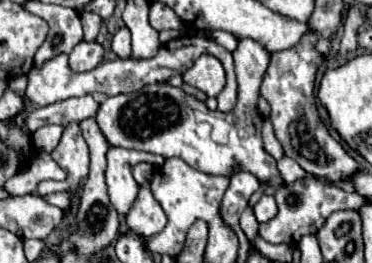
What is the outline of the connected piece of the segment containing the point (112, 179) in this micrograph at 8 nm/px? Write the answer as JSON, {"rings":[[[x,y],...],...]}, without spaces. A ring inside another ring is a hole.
{"rings":[[[111,145],[107,151],[105,177],[107,177],[111,205],[117,209],[119,215],[127,215],[131,201],[135,201],[135,193],[139,185],[131,175],[131,167],[143,161],[150,161],[154,167],[161,167],[165,159],[152,153],[123,149],[115,145]]]}

